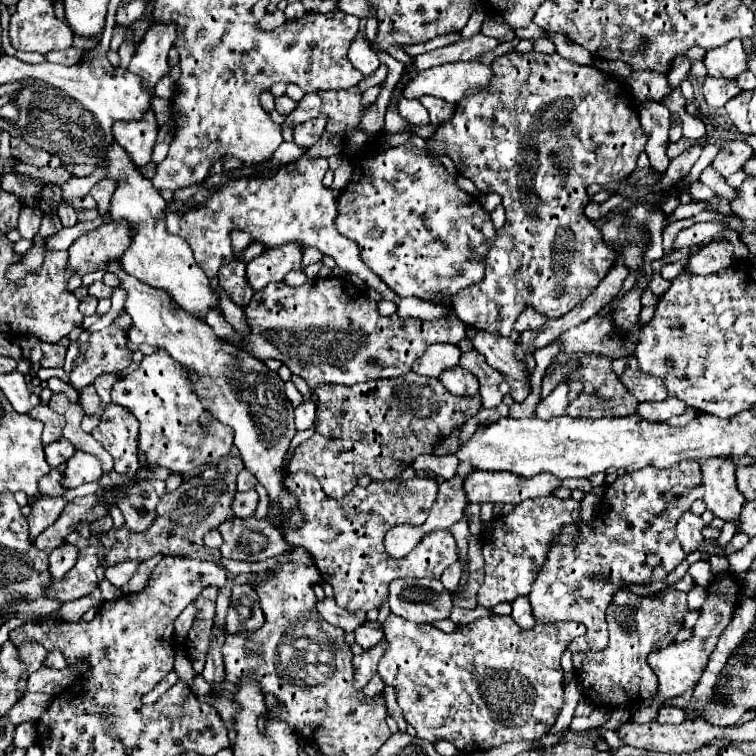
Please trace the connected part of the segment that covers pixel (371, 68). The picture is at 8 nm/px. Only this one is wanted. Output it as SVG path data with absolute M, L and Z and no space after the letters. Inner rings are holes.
M356 34L356 38L352 40L350 50L348 50L348 60L350 60L350 62L354 64L354 68L358 68L364 76L370 76L370 74L376 72L378 66L380 66L376 52L372 50L370 42L368 42L362 34Z

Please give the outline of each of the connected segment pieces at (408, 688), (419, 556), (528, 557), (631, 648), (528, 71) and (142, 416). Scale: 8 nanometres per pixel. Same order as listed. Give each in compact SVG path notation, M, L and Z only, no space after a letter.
M390 614L386 618L386 622L382 624L384 628L384 638L386 638L386 652L378 664L378 676L382 678L382 682L386 686L394 686L396 690L396 700L402 708L402 714L404 714L404 720L416 728L418 732L418 738L424 738L428 742L438 742L438 740L448 740L452 742L460 752L476 752L476 750L490 750L494 746L502 746L506 742L522 742L522 740L540 740L542 736L548 734L548 730L554 726L560 710L562 710L564 701L564 686L563 676L564 671L561 667L560 661L562 652L568 648L568 644L582 636L586 632L586 626L582 626L580 622L556 622L556 624L550 624L550 626L540 626L536 624L534 628L530 630L518 630L518 626L514 626L512 618L510 616L484 616L484 618L478 618L466 626L458 626L454 632L446 634L430 624L416 624L416 622L410 622L410 620L404 620L404 618L398 618L396 614Z
M302 470L300 472L288 472L282 480L282 484L290 494L294 494L298 498L298 508L304 516L304 524L300 528L298 526L278 526L280 532L282 532L282 538L288 544L294 544L294 546L300 544L302 548L306 548L310 552L322 580L328 582L334 588L334 600L342 608L350 611L364 610L365 612L373 609L379 610L382 602L386 600L386 586L394 578L412 576L412 578L434 578L434 580L438 580L442 576L442 572L458 560L456 540L450 534L450 530L428 532L416 544L416 548L400 560L390 558L386 554L386 548L384 548L384 536L390 528L402 526L402 524L412 524L412 526L422 526L424 524L426 514L428 514L430 506L434 504L436 494L438 494L438 482L432 480L432 478L414 476L410 480L372 480L366 488L354 486L340 500L328 498L326 492L322 490L320 482L312 474L302 472Z
M534 498L534 502L518 504L510 514L498 516L490 522L490 532L482 532L482 556L484 556L484 582L478 590L478 606L492 608L500 602L514 602L518 596L528 596L530 586L536 580L546 554L566 524L580 524L580 502L550 498Z
M620 590L614 594L608 610L606 610L606 622L608 622L608 646L600 652L574 652L574 672L576 682L582 688L582 694L586 692L586 698L590 698L598 706L616 706L616 704L628 704L630 700L638 702L656 695L656 676L650 670L646 656L652 650L664 648L674 642L674 636L682 628L682 620L686 614L686 594L670 590L658 598L648 596L636 596L630 590Z
M510 50L508 54L504 56L498 56L494 62L492 62L492 72L494 74L514 74L514 86L512 86L512 96L514 96L514 106L506 104L504 98L508 98L506 90L502 88L502 94L498 90L498 80L494 82L494 92L490 90L484 90L480 94L472 94L472 96L466 96L462 98L462 102L456 104L456 110L454 110L454 116L452 120L440 124L436 128L436 134L428 140L428 146L430 146L430 152L436 154L436 156L448 156L452 158L456 170L460 176L472 180L476 184L476 188L480 192L496 192L504 198L504 210L506 210L506 224L496 230L496 240L494 240L494 246L488 250L486 254L486 272L484 272L484 280L478 282L478 284L472 284L464 290L460 290L458 294L454 294L452 298L452 308L456 310L458 318L462 318L464 324L472 324L472 326L478 326L482 330L488 330L492 334L502 334L502 336L510 336L512 328L514 328L514 322L518 318L518 314L532 306L536 312L548 316L548 318L558 318L566 312L570 312L574 306L582 304L586 300L586 296L592 294L592 290L596 290L598 282L610 272L610 268L614 266L614 260L616 260L616 254L614 250L610 250L604 242L602 242L602 236L600 236L600 230L584 216L584 204L588 202L588 192L586 188L594 182L602 184L602 186L610 186L614 182L620 182L624 180L626 176L630 176L636 168L636 160L640 156L640 152L644 152L644 146L648 142L648 134L642 130L640 126L640 118L638 118L638 110L632 106L630 102L630 108L628 108L628 98L622 96L622 86L618 86L618 82L612 82L602 70L594 68L594 66L582 66L582 64L576 64L576 62L570 62L558 54L538 54L538 52L528 52L528 54L522 54L522 52L516 52L516 50Z
M164 350L144 356L138 370L116 382L112 388L112 402L128 408L140 422L138 448L146 454L148 462L186 478L191 478L194 472L210 462L216 464L232 448L234 434L230 426L214 418L210 426L210 414L202 410L198 396L190 390L190 382L186 382L186 374L182 374L178 362L174 362Z

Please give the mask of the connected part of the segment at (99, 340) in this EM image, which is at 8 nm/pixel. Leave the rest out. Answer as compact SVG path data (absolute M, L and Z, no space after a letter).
M90 336L84 362L70 372L70 382L76 390L82 390L102 374L116 374L128 368L132 352L126 344L126 336Z

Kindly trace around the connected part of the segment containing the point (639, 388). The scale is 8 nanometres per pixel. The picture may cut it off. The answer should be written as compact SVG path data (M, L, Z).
M634 356L618 358L612 362L612 368L616 376L622 380L622 384L640 400L664 400L666 398L666 386L662 384L660 378L654 378L650 374L644 374L638 368L638 362Z

